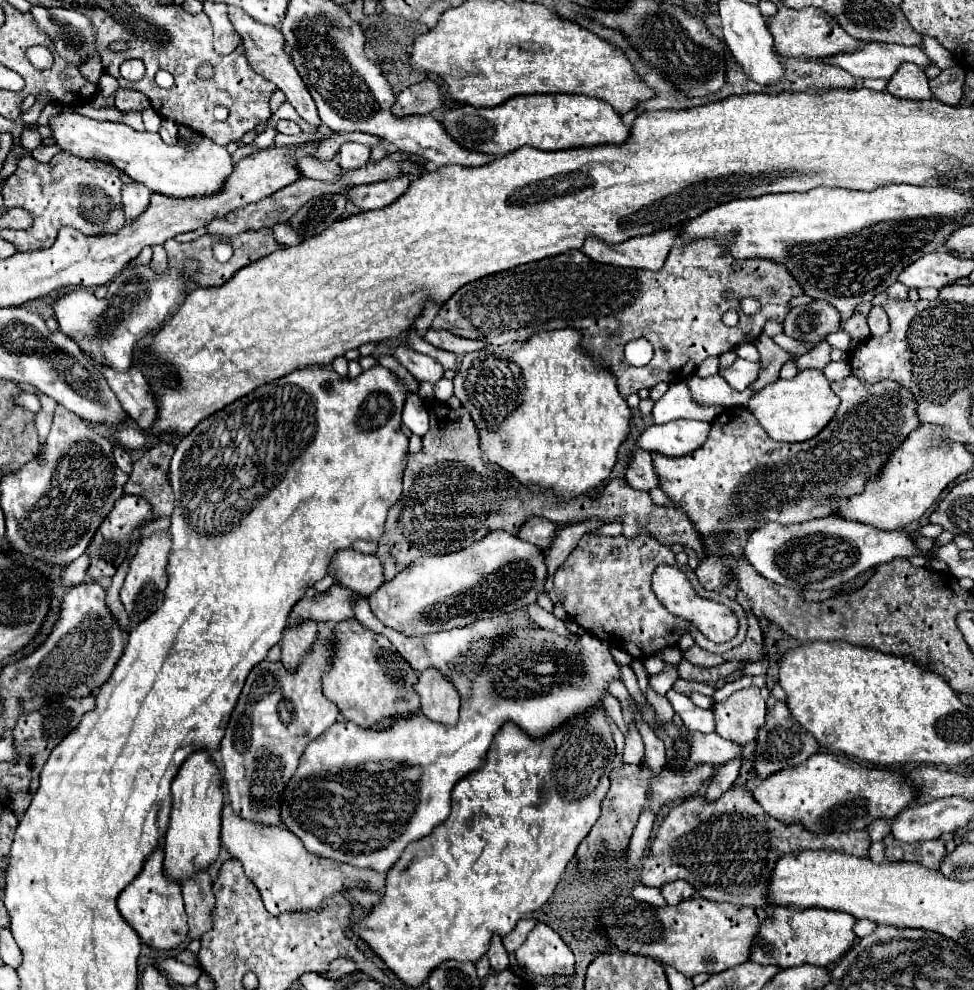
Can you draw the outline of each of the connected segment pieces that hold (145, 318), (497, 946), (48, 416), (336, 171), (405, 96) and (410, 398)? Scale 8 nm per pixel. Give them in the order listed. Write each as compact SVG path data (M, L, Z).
M150 264L126 266L114 282L108 284L104 300L90 296L86 290L74 290L60 296L52 304L52 310L60 332L70 336L92 362L118 372L128 372L134 366L134 344L168 318L170 308L184 300L186 286L186 276L178 270L172 272L168 268L166 274L156 276Z
M492 936L490 950L488 950L486 956L488 956L488 960L490 960L492 970L502 972L502 970L508 968L508 952L504 950L504 946L502 946L502 938L500 938L500 936Z
M38 392L41 402L41 409L35 414L35 427L38 431L39 442L40 442L40 450L38 452L39 455L42 455L44 451L46 437L49 433L49 429L51 427L53 421L53 415L55 411L55 407L57 407L57 403L55 400L46 396L40 392Z
M306 156L306 160L298 160L298 168L302 168L302 176L322 182L334 182L342 176L342 168L334 160L314 160Z
M434 80L418 82L396 96L394 114L396 116L410 116L410 114L430 114L432 110L440 108L444 102L440 94L440 86Z
M408 394L402 408L402 422L416 434L424 436L428 432L428 410L424 408L418 394Z

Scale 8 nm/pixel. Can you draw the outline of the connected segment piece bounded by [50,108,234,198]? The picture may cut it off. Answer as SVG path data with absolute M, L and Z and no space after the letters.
M62 108L62 114L56 114L50 120L50 126L54 140L62 150L82 158L110 162L152 192L172 198L214 196L222 190L230 172L234 170L232 158L224 146L214 144L210 138L198 132L190 132L186 126L178 128L178 144L174 146L164 144L160 134L136 132L120 122L98 122L74 112L72 108Z

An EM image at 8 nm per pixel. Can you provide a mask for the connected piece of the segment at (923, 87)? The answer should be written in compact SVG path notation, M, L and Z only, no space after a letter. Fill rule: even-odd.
M902 64L898 72L890 78L886 90L892 96L898 98L908 98L908 100L928 100L932 98L932 92L928 88L928 78L922 68L916 64Z

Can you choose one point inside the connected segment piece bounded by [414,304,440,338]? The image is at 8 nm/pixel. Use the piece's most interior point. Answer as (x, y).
(423, 322)

